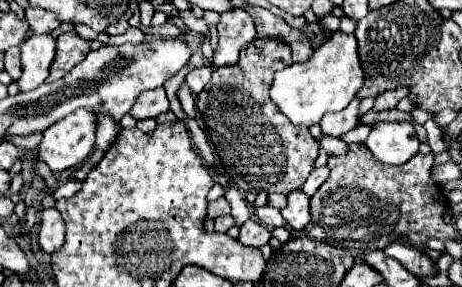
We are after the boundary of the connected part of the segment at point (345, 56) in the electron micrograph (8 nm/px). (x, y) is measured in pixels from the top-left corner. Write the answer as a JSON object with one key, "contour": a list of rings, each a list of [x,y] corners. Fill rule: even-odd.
{"contour":[[[333,33],[305,63],[293,63],[287,69],[275,73],[275,81],[271,87],[271,99],[279,105],[279,109],[289,117],[293,125],[313,125],[319,123],[321,117],[329,111],[345,109],[357,91],[365,83],[365,71],[357,53],[355,35]]]}

